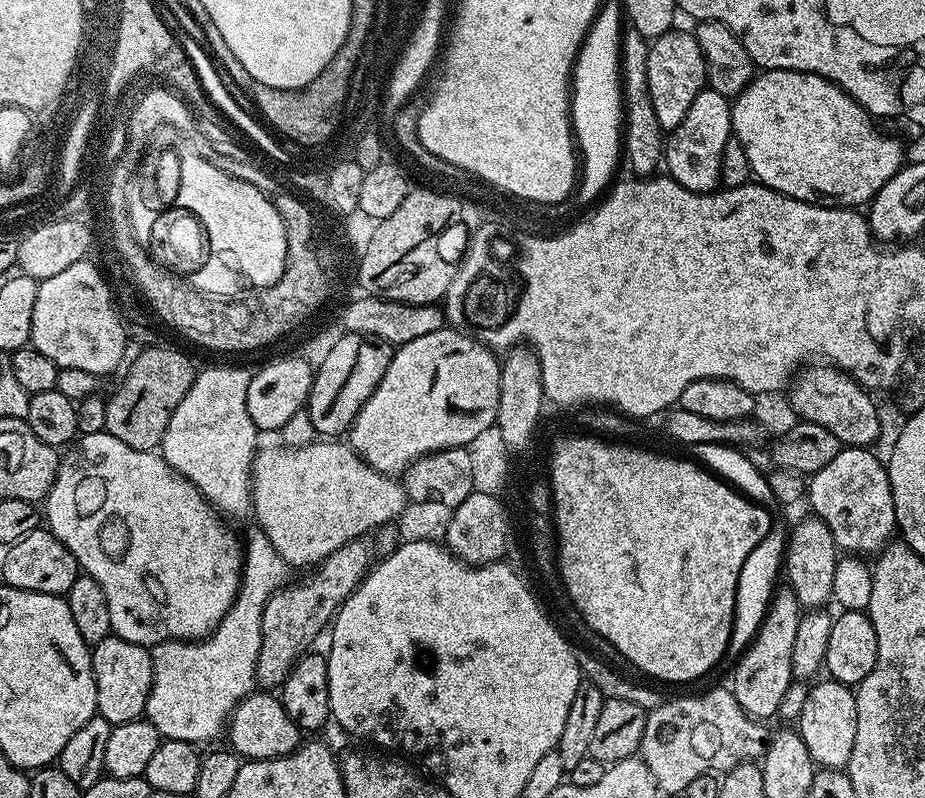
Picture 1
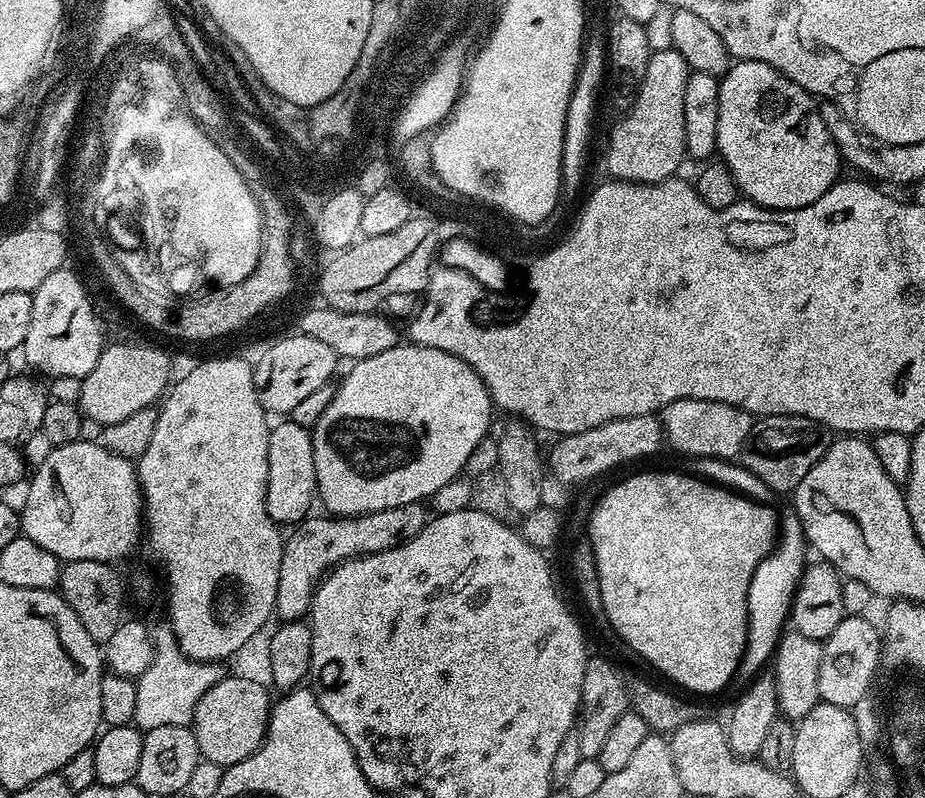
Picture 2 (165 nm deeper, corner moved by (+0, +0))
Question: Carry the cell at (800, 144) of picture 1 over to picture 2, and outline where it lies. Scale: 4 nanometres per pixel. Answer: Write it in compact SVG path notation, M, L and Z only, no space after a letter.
M736 60L719 77L719 82L716 152L734 174L741 193L751 203L778 210L805 208L818 202L818 198L822 198L822 194L830 191L833 184L841 179L841 152L832 140L831 130L823 121L817 97L802 90L802 86L790 82L790 78L778 70L766 66L766 62L753 60Z

